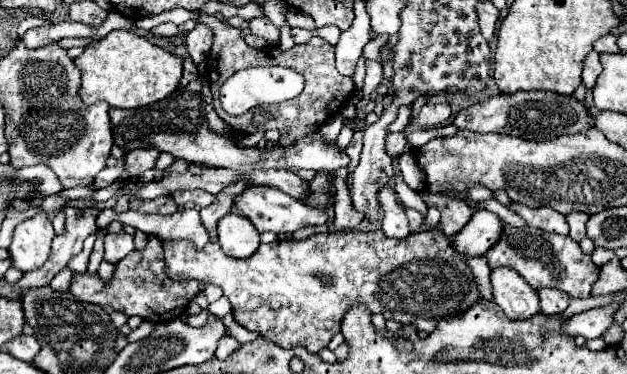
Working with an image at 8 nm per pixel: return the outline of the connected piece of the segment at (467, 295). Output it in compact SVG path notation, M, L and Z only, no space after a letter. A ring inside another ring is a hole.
M344 230L314 234L306 240L276 240L272 244L260 244L250 258L230 258L218 244L208 242L200 252L190 242L172 242L164 246L166 274L174 280L198 280L204 284L216 284L224 290L224 296L232 304L232 314L238 324L262 338L272 340L282 348L302 346L308 352L320 352L340 332L342 318L354 304L364 304L372 314L384 314L386 320L402 324L414 324L416 330L434 332L438 322L464 314L470 306L482 300L478 284L466 258L458 254L448 238L440 230L416 232L410 238L388 238L382 230Z

